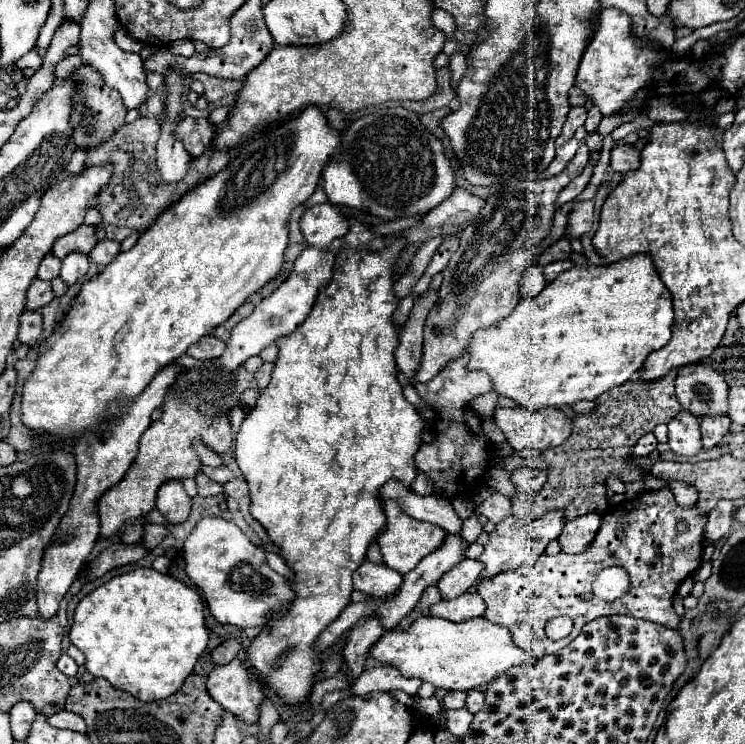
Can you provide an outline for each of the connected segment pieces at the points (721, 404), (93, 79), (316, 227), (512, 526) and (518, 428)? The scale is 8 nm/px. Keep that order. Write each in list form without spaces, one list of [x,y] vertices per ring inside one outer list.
[[[705,363],[685,365],[675,379],[675,393],[681,409],[697,417],[727,413],[727,389],[723,375]]]
[[[81,65],[77,71],[77,87],[73,91],[73,113],[71,113],[71,125],[73,125],[73,141],[79,149],[93,151],[101,147],[113,133],[125,125],[125,105],[121,101],[121,95],[115,89],[109,89],[103,81],[101,75],[95,73],[91,67]]]
[[[331,203],[305,209],[299,225],[307,245],[317,249],[327,249],[331,241],[345,235],[349,227],[346,217]]]
[[[555,509],[553,513],[547,513],[545,517],[535,519],[535,521],[525,521],[525,519],[515,517],[515,515],[503,519],[501,523],[495,525],[491,539],[485,545],[485,553],[479,557],[479,561],[485,565],[485,573],[487,573],[483,577],[493,577],[497,573],[517,569],[521,565],[533,565],[539,559],[539,555],[545,551],[547,543],[551,539],[559,537],[563,525],[565,525],[565,517],[563,517],[561,509]]]
[[[497,407],[493,413],[493,419],[513,449],[539,449],[539,451],[543,451],[543,449],[561,445],[571,433],[571,419],[561,409],[529,411],[529,409],[521,409],[521,407],[513,407],[513,409]]]

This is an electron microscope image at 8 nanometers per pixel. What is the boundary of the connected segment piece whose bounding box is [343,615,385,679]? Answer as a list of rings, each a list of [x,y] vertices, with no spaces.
[[[369,615],[363,617],[361,621],[357,621],[357,625],[351,629],[347,645],[343,649],[343,657],[347,659],[351,671],[353,671],[353,679],[357,679],[363,673],[365,667],[365,659],[367,653],[371,649],[371,645],[385,633],[385,627],[381,625],[381,617],[379,615]]]

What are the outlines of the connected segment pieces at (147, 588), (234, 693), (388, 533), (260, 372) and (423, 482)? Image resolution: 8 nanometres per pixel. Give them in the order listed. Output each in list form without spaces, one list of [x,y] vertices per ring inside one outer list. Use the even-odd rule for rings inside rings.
[[[139,567],[115,575],[85,595],[75,609],[69,639],[85,653],[85,669],[141,701],[173,695],[207,647],[203,601],[171,575]]]
[[[239,657],[227,665],[217,665],[209,673],[207,691],[223,709],[235,713],[245,723],[257,721],[257,705],[265,693],[253,669]]]
[[[383,501],[383,513],[387,517],[387,523],[377,537],[377,543],[383,553],[383,563],[389,565],[391,569],[397,569],[403,575],[415,569],[417,563],[425,555],[435,551],[445,539],[445,531],[437,529],[437,525],[425,525],[423,521],[413,521],[413,517],[409,517],[407,513],[401,513],[401,509],[397,509],[397,501]]]
[[[263,363],[259,369],[257,369],[257,383],[261,389],[265,389],[271,381],[271,371],[273,371],[273,363]]]
[[[423,473],[417,475],[411,488],[420,495],[430,495],[430,493],[433,493],[433,485],[429,478]]]

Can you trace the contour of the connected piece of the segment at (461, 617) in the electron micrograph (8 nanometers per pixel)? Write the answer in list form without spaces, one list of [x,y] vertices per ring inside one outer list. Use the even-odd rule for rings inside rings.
[[[463,593],[451,601],[441,599],[431,609],[431,615],[449,621],[467,621],[473,617],[481,617],[481,613],[485,613],[485,603],[477,593]]]

